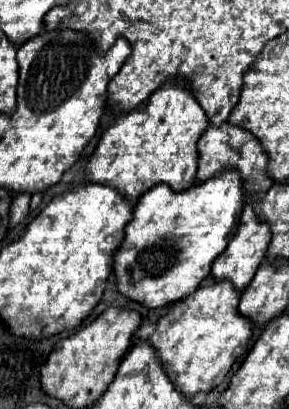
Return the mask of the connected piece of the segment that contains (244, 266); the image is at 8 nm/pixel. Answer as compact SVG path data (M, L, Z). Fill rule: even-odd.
M246 205L242 215L240 215L240 225L236 229L236 235L230 239L226 251L212 263L212 277L214 281L232 281L234 289L244 291L244 287L248 287L248 283L252 281L256 269L260 267L260 263L266 257L266 245L270 243L270 229L266 229L266 225L262 225L256 219L256 213L252 209L252 205Z

